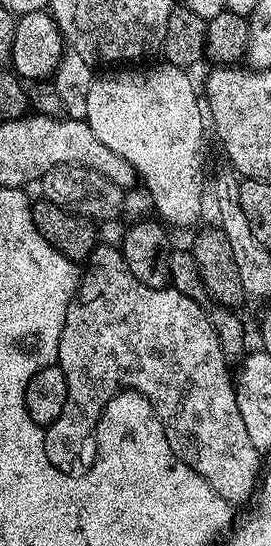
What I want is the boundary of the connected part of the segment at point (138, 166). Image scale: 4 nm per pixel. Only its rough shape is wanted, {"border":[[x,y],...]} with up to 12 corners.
{"border":[[180,65],[125,67],[87,95],[156,216],[193,225],[205,193],[199,89]]}

